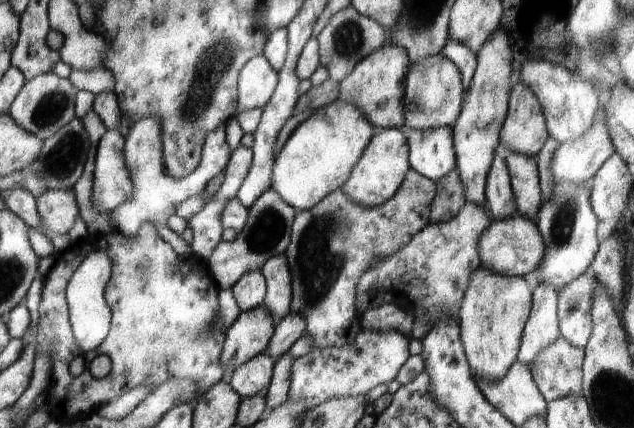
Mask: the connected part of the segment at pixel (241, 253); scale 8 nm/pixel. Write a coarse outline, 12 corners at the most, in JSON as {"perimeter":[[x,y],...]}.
{"perimeter":[[273,187],[207,260],[221,290],[285,253],[297,211]]}

